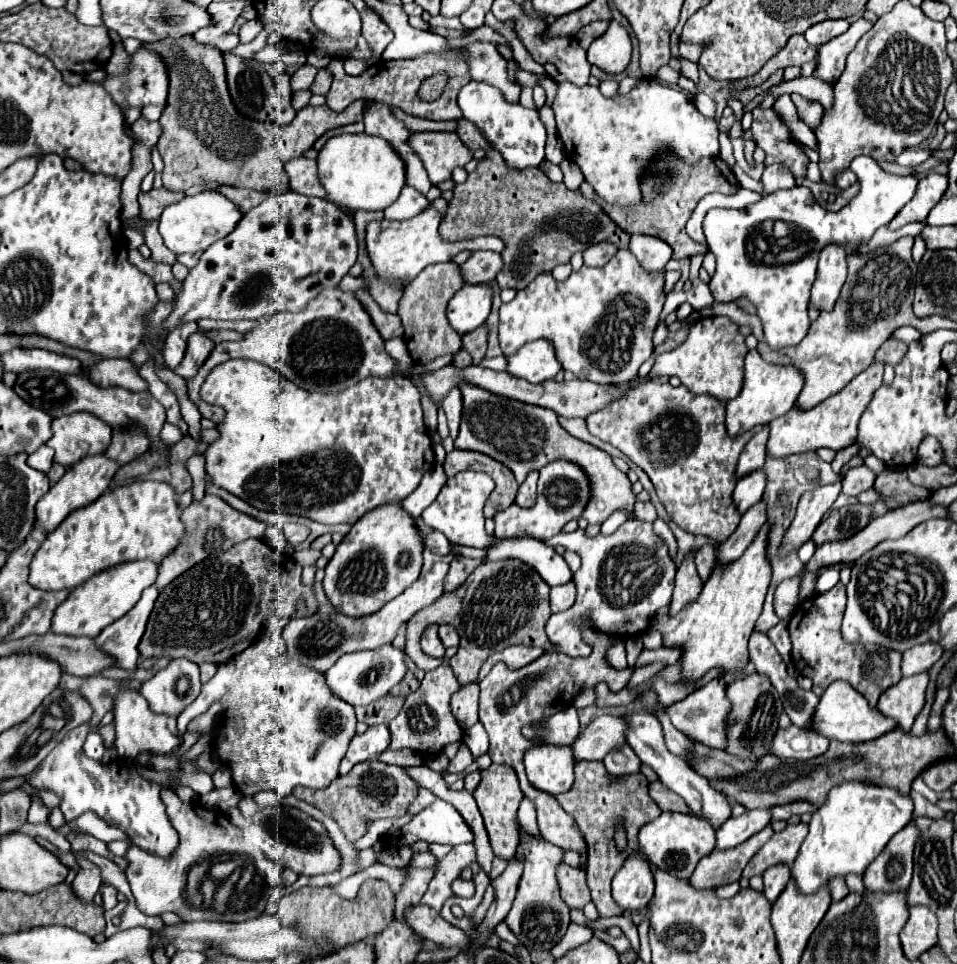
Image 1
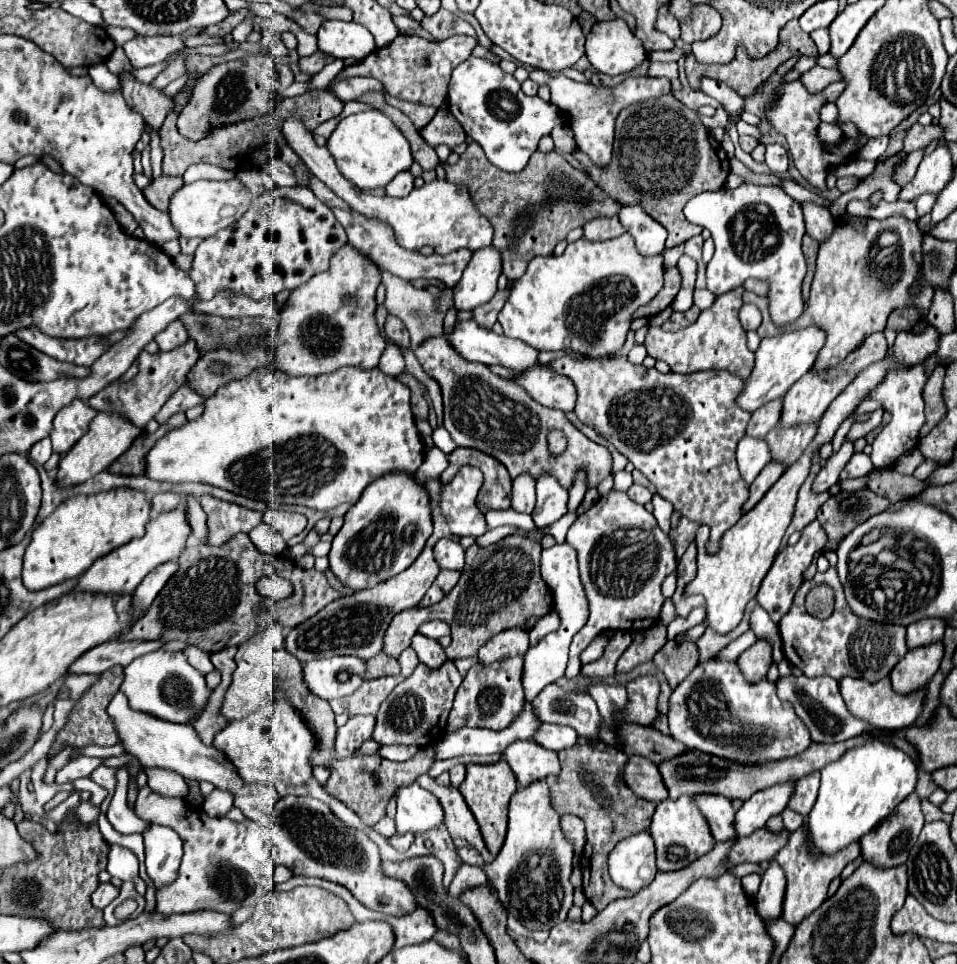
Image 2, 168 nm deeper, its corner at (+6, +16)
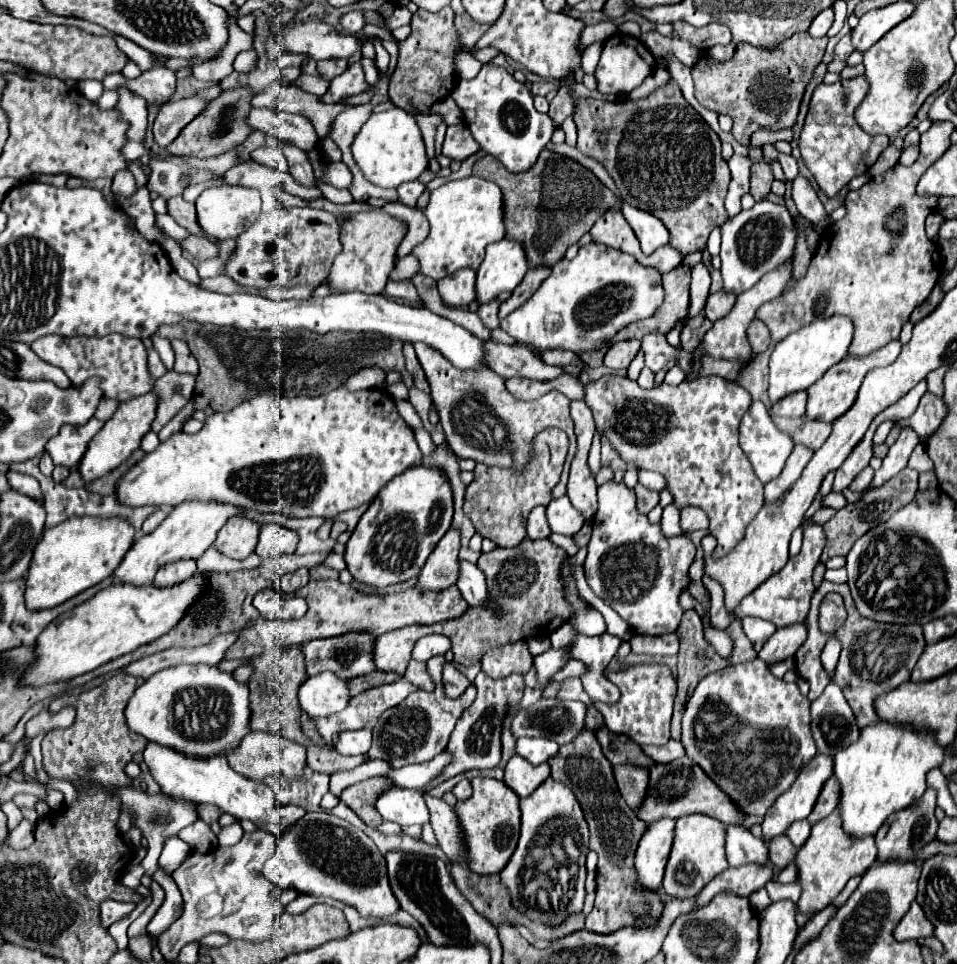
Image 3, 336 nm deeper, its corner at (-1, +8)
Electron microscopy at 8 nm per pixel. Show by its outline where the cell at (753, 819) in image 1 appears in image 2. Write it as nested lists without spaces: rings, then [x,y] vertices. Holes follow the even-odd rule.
[[[794,782],[776,784],[772,788],[756,792],[754,796],[750,796],[750,800],[744,800],[734,820],[736,834],[740,838],[750,836],[754,830],[762,828],[770,816],[780,814],[786,808],[792,790],[794,790]]]

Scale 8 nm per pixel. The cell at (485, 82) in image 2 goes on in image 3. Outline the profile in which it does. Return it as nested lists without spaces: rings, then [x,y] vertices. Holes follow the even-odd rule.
[[[485,64],[473,80],[459,80],[457,88],[451,92],[451,98],[463,110],[465,122],[481,150],[501,160],[509,172],[529,170],[555,132],[553,120],[533,108],[529,88],[517,82],[501,66]]]

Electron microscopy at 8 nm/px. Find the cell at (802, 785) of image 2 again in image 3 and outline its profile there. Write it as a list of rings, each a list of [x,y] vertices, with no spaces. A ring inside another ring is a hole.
[[[831,776],[831,780],[825,782],[821,794],[819,794],[819,800],[813,808],[813,812],[809,814],[809,822],[811,824],[817,824],[819,820],[827,818],[835,808],[837,808],[837,796],[841,796],[841,790],[839,790],[839,784],[837,784],[837,778]]]

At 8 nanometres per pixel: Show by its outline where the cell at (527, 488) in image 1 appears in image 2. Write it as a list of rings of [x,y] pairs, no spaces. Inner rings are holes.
[[[522,474],[514,478],[512,482],[512,508],[518,512],[532,512],[536,502],[536,492],[534,492],[534,478],[530,474]]]

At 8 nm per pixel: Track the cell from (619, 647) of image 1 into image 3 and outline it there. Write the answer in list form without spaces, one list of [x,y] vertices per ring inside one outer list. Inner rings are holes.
[[[571,660],[564,668],[553,676],[553,681],[562,681],[566,678],[579,678],[585,672],[585,666],[577,660]]]

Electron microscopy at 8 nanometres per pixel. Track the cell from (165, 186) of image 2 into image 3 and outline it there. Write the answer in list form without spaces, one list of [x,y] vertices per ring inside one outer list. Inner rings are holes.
[[[175,196],[171,200],[167,200],[169,206],[169,214],[175,218],[175,222],[183,228],[187,228],[191,234],[195,236],[205,236],[201,232],[201,226],[197,224],[197,214],[195,214],[195,204],[185,202],[181,196]]]

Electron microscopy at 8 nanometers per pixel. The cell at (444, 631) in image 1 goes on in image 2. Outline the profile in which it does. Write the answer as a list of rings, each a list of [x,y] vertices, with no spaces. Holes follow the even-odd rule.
[[[430,620],[430,622],[422,624],[418,628],[418,632],[428,636],[428,638],[440,638],[440,636],[448,636],[450,634],[450,626],[446,622],[442,622],[442,620]]]

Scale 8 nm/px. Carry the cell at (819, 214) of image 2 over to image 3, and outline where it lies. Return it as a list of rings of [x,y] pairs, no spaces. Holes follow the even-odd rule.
[[[801,174],[793,180],[791,196],[793,196],[793,202],[795,202],[797,210],[801,212],[801,216],[807,218],[809,222],[819,222],[825,216],[825,208],[823,208],[821,200],[817,198],[817,192],[809,184],[809,180],[803,178]]]

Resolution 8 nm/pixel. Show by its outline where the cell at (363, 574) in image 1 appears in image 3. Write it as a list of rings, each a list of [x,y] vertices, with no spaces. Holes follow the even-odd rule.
[[[413,466],[397,476],[397,480],[391,480],[361,516],[347,542],[347,570],[357,582],[379,588],[419,576],[427,556],[451,528],[451,520],[453,490],[445,472],[439,468]]]

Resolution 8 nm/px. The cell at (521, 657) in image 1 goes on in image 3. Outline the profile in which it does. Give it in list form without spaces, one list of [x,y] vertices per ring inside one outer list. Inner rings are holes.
[[[523,640],[489,650],[481,658],[481,670],[491,678],[505,678],[509,674],[525,674],[533,666],[533,656]]]

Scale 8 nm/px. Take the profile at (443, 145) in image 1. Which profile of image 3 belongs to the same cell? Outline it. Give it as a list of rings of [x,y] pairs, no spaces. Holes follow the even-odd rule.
[[[449,126],[447,128],[447,136],[445,136],[445,144],[443,144],[443,154],[447,158],[463,162],[465,158],[473,156],[479,150],[481,148],[473,140],[473,134],[469,132],[469,128],[465,128],[465,126]]]

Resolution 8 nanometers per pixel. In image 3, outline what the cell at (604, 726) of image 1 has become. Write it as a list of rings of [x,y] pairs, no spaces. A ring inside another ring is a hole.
[[[519,738],[515,744],[515,752],[533,766],[547,762],[551,756],[557,754],[557,750],[559,744],[549,738]]]

